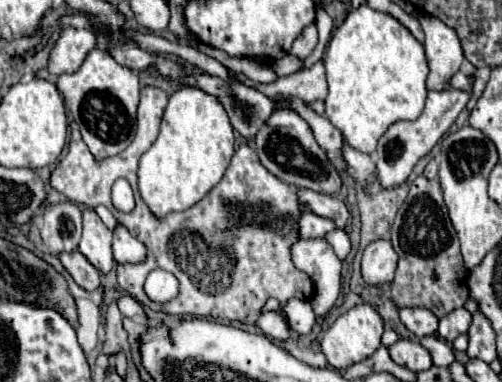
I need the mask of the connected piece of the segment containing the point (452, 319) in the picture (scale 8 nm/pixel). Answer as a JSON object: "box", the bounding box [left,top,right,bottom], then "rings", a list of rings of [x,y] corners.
{"box":[438,308,470,342],"rings":[[[456,308],[454,312],[440,318],[438,336],[446,342],[454,342],[456,336],[468,332],[468,326],[470,326],[470,314],[464,308]]]}

